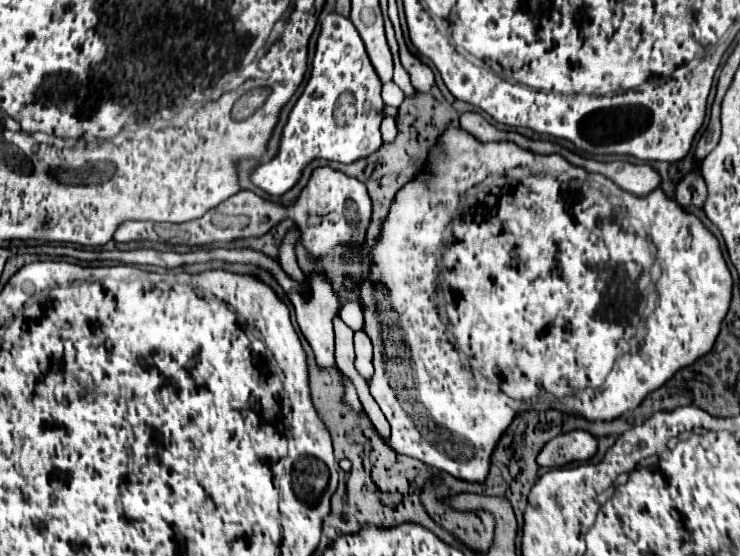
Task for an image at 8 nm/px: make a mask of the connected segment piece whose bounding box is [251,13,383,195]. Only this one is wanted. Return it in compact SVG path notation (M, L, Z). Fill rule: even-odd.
M337 13L325 15L321 23L321 35L317 41L317 55L313 59L311 79L283 129L279 155L275 157L275 161L259 165L257 171L251 175L251 181L269 195L281 195L295 185L295 181L301 177L301 169L315 159L315 153L320 156L318 158L333 159L339 163L353 163L359 157L367 157L369 153L373 153L377 145L383 143L381 85L383 83L377 71L373 69L365 45L361 45L361 37L357 29L353 29L351 21ZM346 93L351 93L351 97ZM349 117L353 119L349 121ZM345 121L349 123L337 125Z

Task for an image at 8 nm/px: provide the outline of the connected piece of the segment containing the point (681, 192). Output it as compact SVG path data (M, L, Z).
M691 171L691 173L683 175L681 181L677 183L675 201L679 205L697 205L697 207L703 207L705 197L707 197L707 187L705 187L705 181L699 175L699 171Z

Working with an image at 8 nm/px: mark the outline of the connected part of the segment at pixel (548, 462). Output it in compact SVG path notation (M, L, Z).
M569 431L555 437L539 453L537 463L541 467L563 467L573 461L587 461L597 453L597 439L587 431Z

